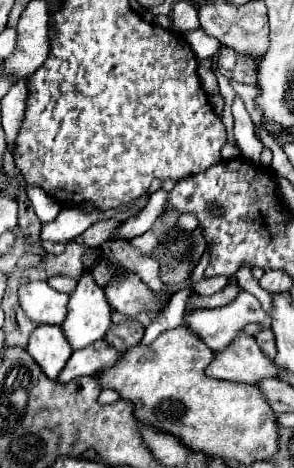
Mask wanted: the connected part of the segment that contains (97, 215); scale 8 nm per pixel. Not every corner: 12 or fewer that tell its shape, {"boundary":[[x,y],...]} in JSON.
{"boundary":[[65,208],[41,230],[41,240],[77,238],[103,218],[127,220],[129,214],[81,212]]}

